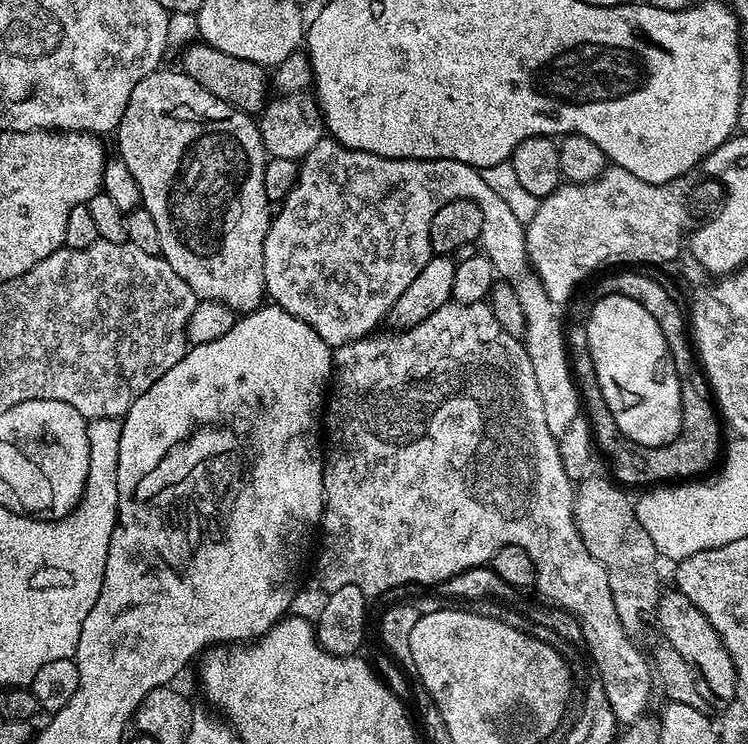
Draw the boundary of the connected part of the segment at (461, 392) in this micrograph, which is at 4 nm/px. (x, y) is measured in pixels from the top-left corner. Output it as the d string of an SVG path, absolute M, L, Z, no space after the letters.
M449 302L444 307L438 309L434 314L430 314L430 318L426 318L422 322L415 324L413 328L405 328L403 330L393 331L393 336L376 336L377 334L369 334L360 337L358 340L351 340L348 344L343 344L334 352L334 379L330 384L330 395L326 400L326 411L322 416L322 424L326 429L326 448L328 444L328 457L323 457L322 463L324 466L324 519L322 521L322 529L324 528L324 556L320 556L316 560L316 572L320 575L318 580L319 587L325 592L333 592L334 590L342 590L342 586L353 584L364 591L365 596L375 598L383 592L388 592L391 588L396 588L399 584L408 584L413 580L416 584L431 584L436 586L441 581L448 580L460 572L464 572L467 568L475 568L484 566L491 561L492 555L502 546L522 546L522 550L526 550L526 554L530 554L530 558L536 567L536 582L535 587L540 588L540 592L545 596L545 601L551 602L555 607L568 611L571 615L576 616L577 622L581 624L584 631L583 643L588 644L588 652L592 655L592 660L596 663L595 671L602 680L602 684L606 688L606 696L609 699L610 706L615 719L621 725L627 726L640 719L649 711L648 703L652 700L652 684L654 688L654 672L650 667L650 660L647 655L644 656L635 648L633 637L626 634L626 630L622 630L622 622L618 622L618 610L614 610L614 598L610 594L610 582L606 578L606 570L602 566L602 562L598 562L598 558L594 558L594 554L590 554L590 550L586 550L586 546L582 542L582 538L576 529L576 523L572 517L572 497L574 495L574 481L568 477L566 470L562 470L562 458L560 457L560 445L558 437L550 434L550 430L546 427L546 417L542 411L542 394L538 391L538 381L534 378L534 366L528 357L528 351L524 348L523 343L517 337L511 336L506 330L499 325L498 319L492 313L487 303L481 302L478 304L458 304Z

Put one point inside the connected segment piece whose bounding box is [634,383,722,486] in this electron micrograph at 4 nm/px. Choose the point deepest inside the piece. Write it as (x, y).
(697, 445)

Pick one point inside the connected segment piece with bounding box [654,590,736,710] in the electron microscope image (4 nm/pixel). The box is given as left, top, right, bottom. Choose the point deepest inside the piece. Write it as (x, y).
(685, 627)

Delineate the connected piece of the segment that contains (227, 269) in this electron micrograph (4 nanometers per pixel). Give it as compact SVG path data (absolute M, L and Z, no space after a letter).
M183 70L164 71L152 72L146 78L142 78L138 82L138 86L134 86L134 90L130 94L130 102L126 102L122 122L114 136L114 139L120 143L119 159L124 160L126 166L130 166L130 174L134 174L134 182L138 182L141 205L146 210L150 210L150 215L158 225L158 234L162 238L162 255L165 262L176 271L178 278L182 278L186 282L186 286L190 286L192 293L200 300L217 300L219 304L226 305L237 314L255 312L257 308L261 307L263 300L260 299L265 299L266 296L264 243L270 223L270 211L268 212L270 201L264 185L266 153L260 137L260 125L249 113L222 102L222 98L214 98L214 94L210 94L210 90L202 90L202 86L198 86L198 82L194 82L194 78L190 78Z

